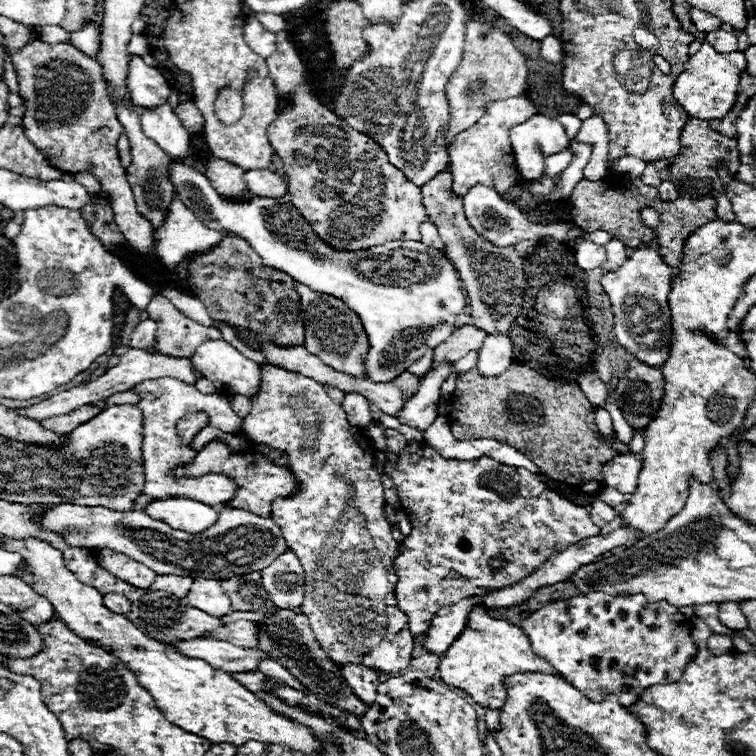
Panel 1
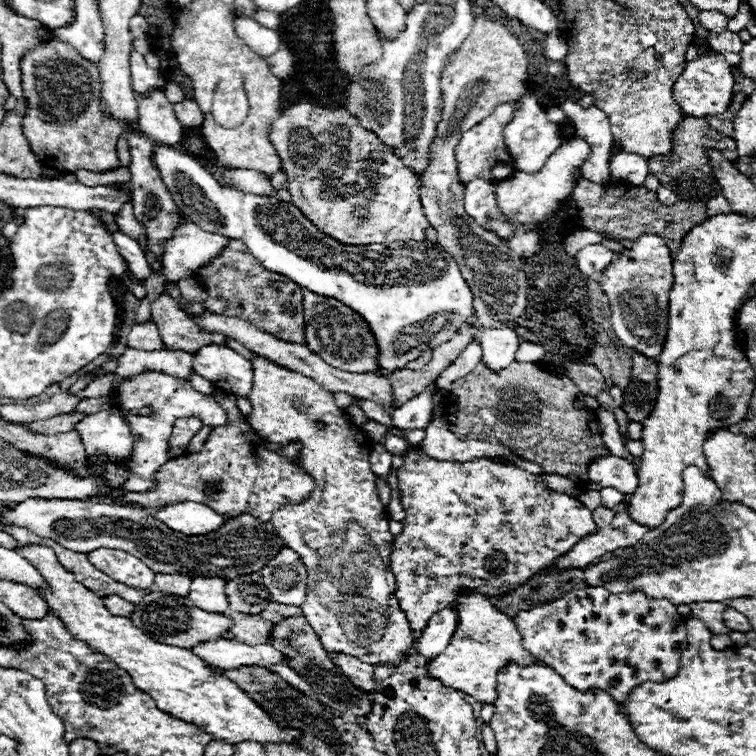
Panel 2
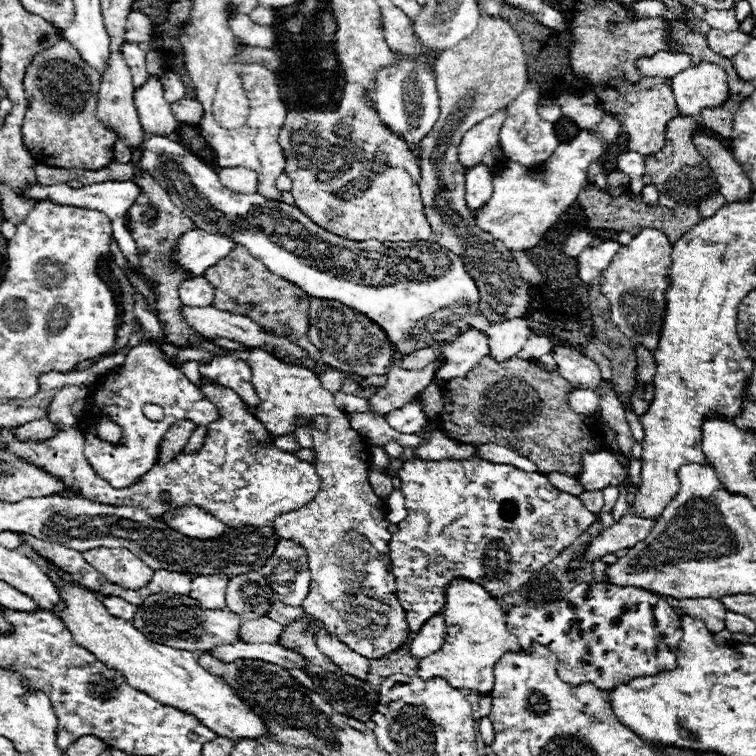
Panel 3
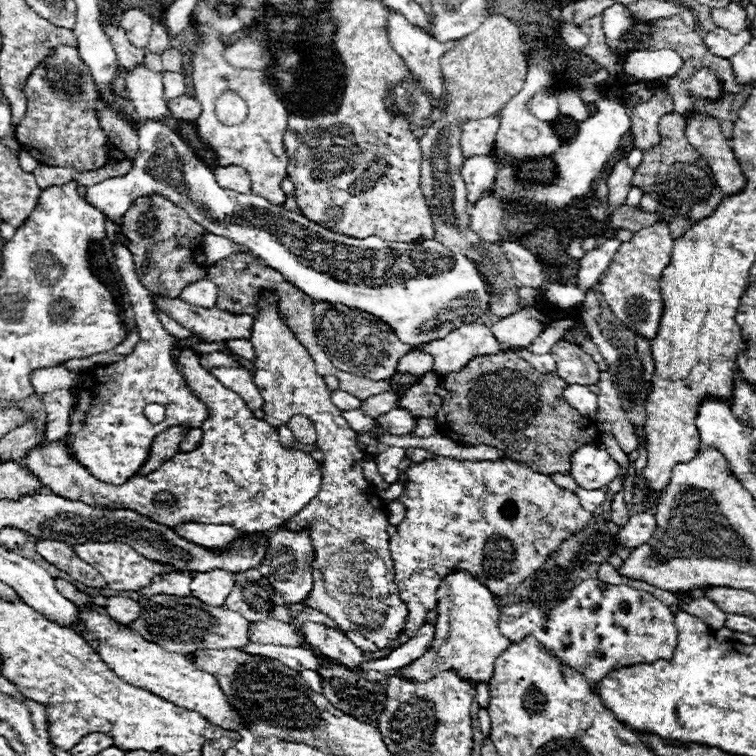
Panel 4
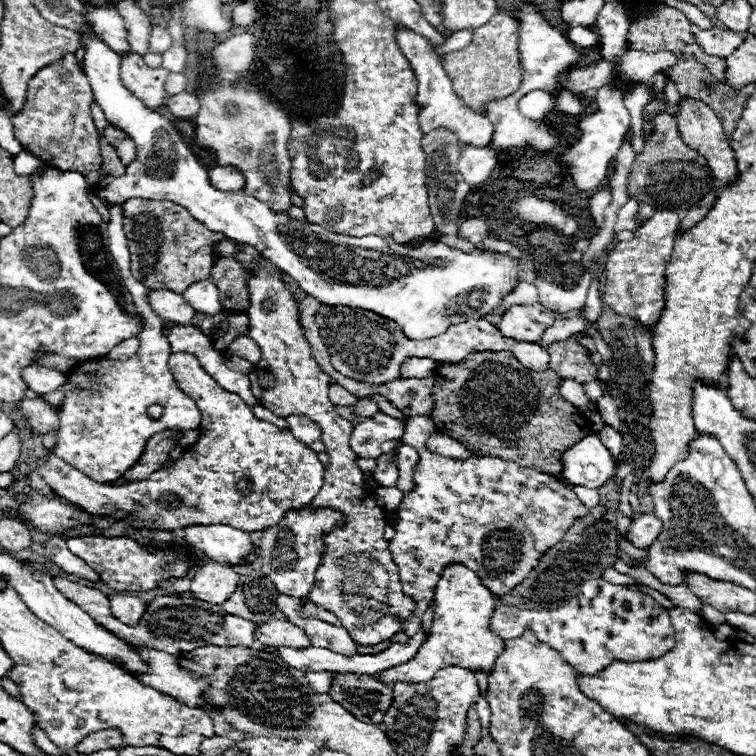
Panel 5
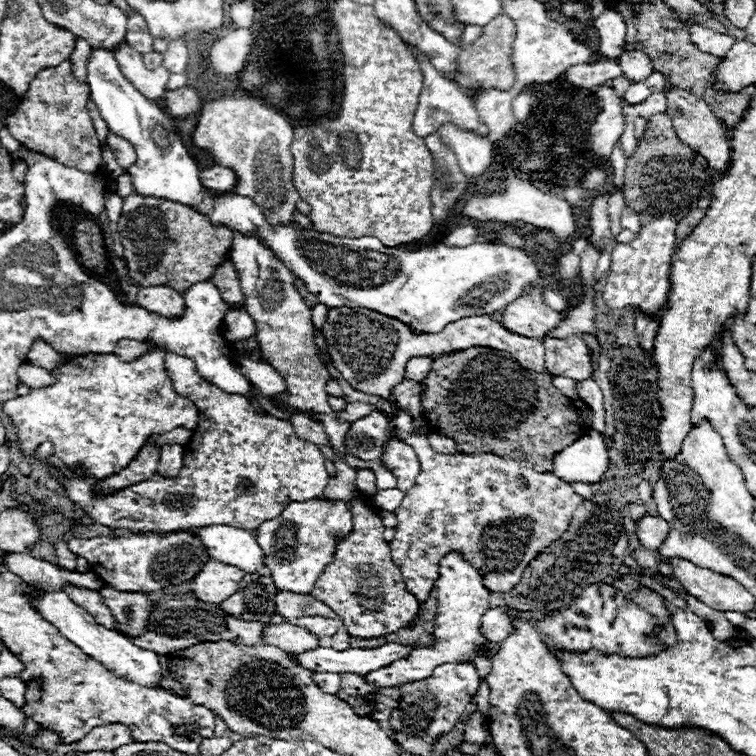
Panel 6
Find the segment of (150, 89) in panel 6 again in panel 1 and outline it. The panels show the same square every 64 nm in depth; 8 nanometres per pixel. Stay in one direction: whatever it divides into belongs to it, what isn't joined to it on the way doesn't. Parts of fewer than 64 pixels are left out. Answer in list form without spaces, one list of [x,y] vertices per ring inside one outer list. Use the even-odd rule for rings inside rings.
[[[162,102],[152,110],[140,108],[138,116],[144,134],[156,140],[156,144],[160,144],[170,158],[186,158],[192,162],[198,160],[190,146],[190,132],[182,126],[168,102]]]

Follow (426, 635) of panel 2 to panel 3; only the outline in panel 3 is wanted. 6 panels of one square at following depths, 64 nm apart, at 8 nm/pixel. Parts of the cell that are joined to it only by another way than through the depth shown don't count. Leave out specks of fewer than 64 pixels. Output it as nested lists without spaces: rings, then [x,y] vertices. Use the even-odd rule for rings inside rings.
[[[442,614],[432,616],[432,618],[420,628],[420,632],[408,642],[408,652],[410,652],[414,658],[424,658],[424,656],[436,652],[436,650],[442,646],[444,632],[446,632],[444,616],[442,616]]]

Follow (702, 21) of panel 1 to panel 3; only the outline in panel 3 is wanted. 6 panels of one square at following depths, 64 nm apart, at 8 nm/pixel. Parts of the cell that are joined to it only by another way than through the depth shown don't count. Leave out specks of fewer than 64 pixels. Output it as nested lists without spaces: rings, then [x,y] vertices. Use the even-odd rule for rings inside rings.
[[[708,10],[704,14],[704,20],[712,26],[712,28],[720,28],[724,32],[734,32],[740,30],[740,22],[736,20],[736,10]]]

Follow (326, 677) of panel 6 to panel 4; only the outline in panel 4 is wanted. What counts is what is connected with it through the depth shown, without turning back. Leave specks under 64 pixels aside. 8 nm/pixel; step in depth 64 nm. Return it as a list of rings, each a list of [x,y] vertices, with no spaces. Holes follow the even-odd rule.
[[[304,670],[304,672],[300,672],[302,676],[304,676],[304,680],[308,680],[308,686],[314,690],[314,692],[322,692],[322,676],[318,674],[318,672],[314,672],[314,670]]]

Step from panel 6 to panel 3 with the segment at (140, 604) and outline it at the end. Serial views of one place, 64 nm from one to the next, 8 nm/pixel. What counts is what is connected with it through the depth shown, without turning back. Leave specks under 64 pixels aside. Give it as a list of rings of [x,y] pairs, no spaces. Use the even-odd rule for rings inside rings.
[[[106,596],[106,600],[102,598],[102,604],[108,608],[108,612],[120,620],[134,620],[136,612],[138,612],[138,606],[126,602],[124,598],[118,598],[118,596]]]

